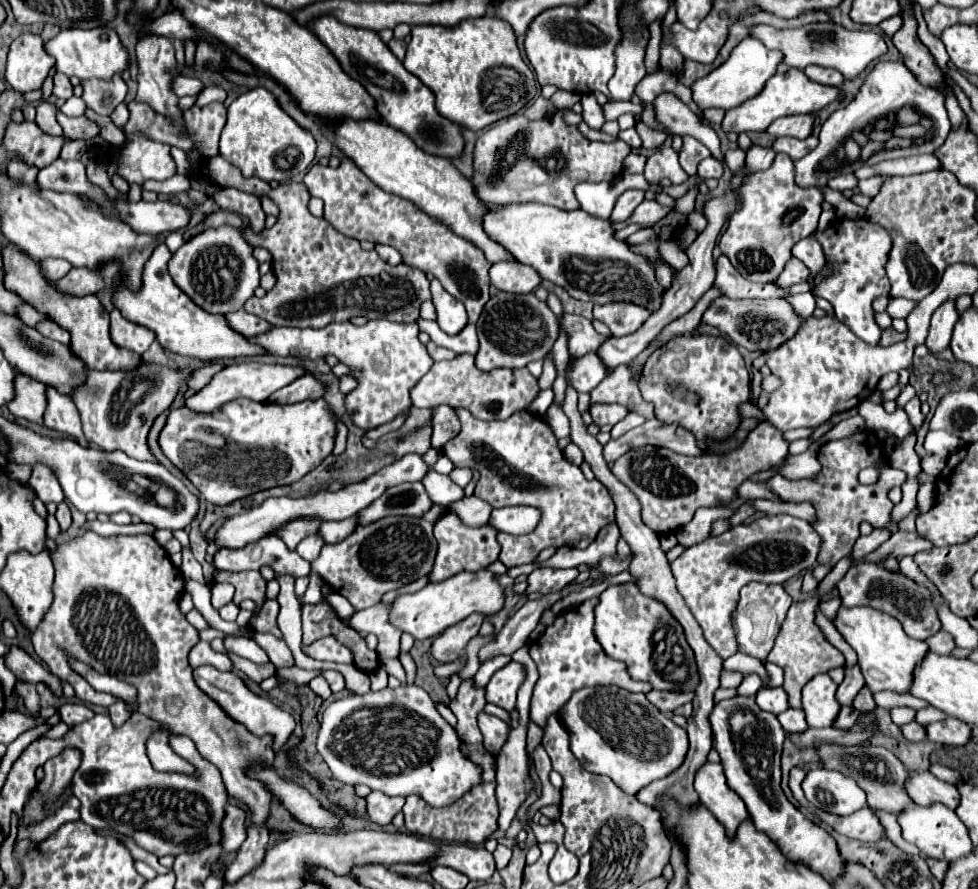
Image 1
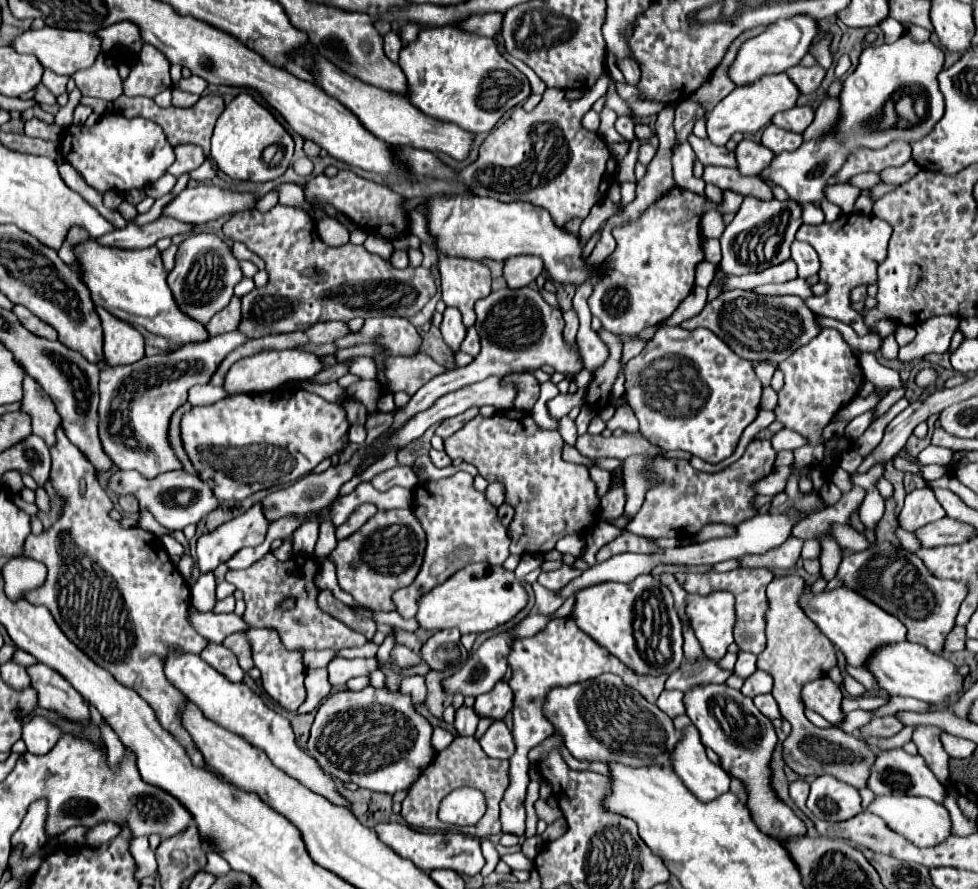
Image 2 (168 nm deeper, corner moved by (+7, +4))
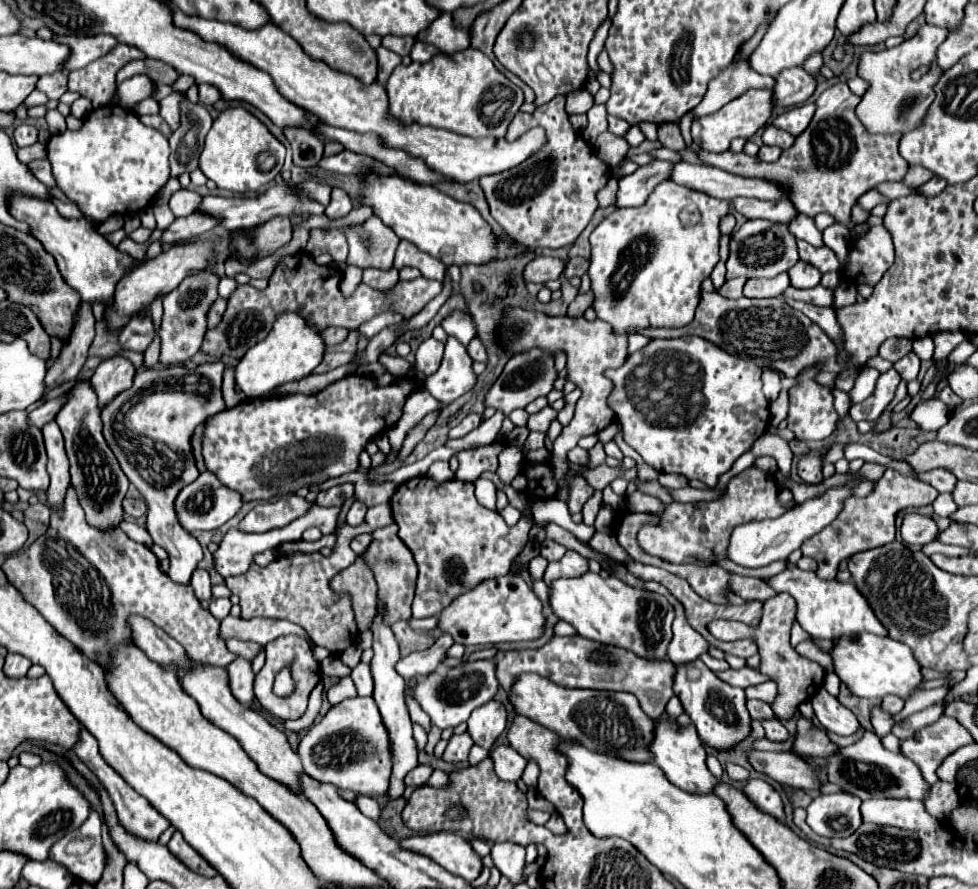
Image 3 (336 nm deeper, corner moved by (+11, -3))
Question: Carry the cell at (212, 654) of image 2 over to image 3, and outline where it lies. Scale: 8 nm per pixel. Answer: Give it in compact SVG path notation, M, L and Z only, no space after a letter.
M237 657L235 661L231 661L229 665L225 665L225 669L229 671L229 687L233 697L239 703L249 705L253 701L253 671L251 671L251 663L243 661L241 657Z

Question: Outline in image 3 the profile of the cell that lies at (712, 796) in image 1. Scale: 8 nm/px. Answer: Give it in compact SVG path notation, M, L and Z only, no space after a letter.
M659 719L657 733L653 739L653 753L657 767L661 767L669 777L669 781L673 781L673 785L677 785L683 791L705 795L705 793L713 793L713 789L719 785L719 779L715 779L705 765L705 747L699 741L697 729L693 725L681 729L675 725L675 721Z

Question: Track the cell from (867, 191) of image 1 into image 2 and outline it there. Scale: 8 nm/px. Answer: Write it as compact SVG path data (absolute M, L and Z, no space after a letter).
M909 160L907 164L903 164L903 166L899 166L899 168L883 170L883 172L881 172L881 178L883 178L885 184L903 184L903 182L907 182L909 178L913 178L913 174L917 174L919 170L921 170L921 168L919 168L913 160Z

